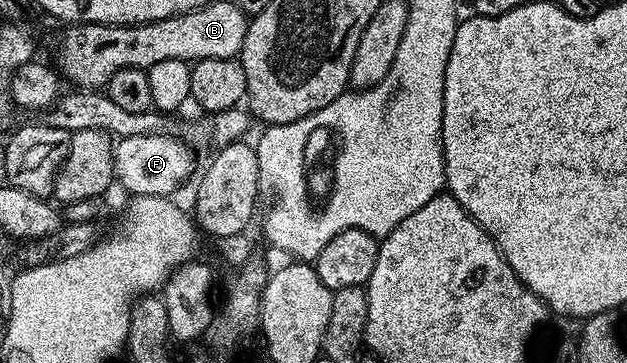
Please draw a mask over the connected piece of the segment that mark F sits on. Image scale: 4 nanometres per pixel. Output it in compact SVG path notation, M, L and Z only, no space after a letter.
M165 133L132 135L121 138L114 146L114 175L117 184L127 189L127 194L143 197L170 197L190 177L194 161L190 149L179 138Z

